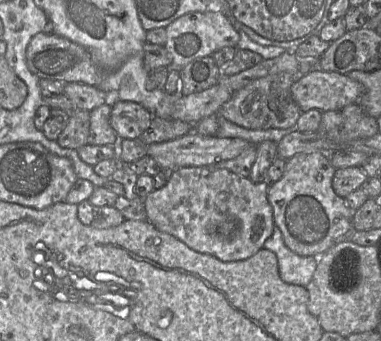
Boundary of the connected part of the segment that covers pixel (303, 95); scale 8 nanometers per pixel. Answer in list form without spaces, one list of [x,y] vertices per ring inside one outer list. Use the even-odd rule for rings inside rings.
[[[313,70],[291,86],[292,98],[302,113],[312,109],[317,109],[321,112],[339,110],[357,103],[363,93],[364,86],[351,79],[347,74],[323,70]]]

